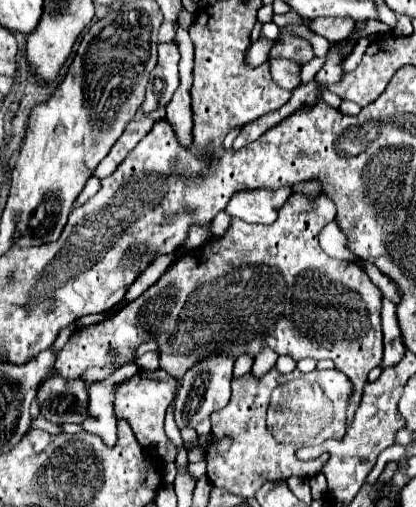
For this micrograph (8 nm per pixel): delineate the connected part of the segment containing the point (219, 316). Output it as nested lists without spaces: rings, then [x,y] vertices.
[[[293,193],[278,212],[276,221],[271,225],[252,225],[252,223],[240,221],[240,219],[232,219],[230,227],[226,229],[226,233],[222,237],[208,239],[198,249],[194,249],[194,251],[182,255],[180,259],[176,259],[150,289],[146,289],[136,301],[132,301],[126,307],[122,307],[110,321],[102,321],[102,323],[96,323],[96,325],[90,325],[90,327],[76,329],[72,333],[72,337],[68,339],[68,343],[58,353],[58,359],[56,359],[56,365],[54,365],[56,371],[64,379],[78,379],[88,367],[108,367],[108,365],[116,365],[118,367],[118,365],[124,365],[124,363],[130,361],[130,355],[134,353],[134,349],[140,343],[156,341],[158,343],[158,353],[160,353],[160,367],[164,371],[168,371],[170,375],[180,379],[188,369],[192,369],[196,363],[200,363],[200,359],[206,359],[208,355],[232,355],[236,359],[236,357],[248,353],[248,355],[256,357],[264,347],[270,347],[278,355],[288,355],[294,361],[300,361],[304,357],[312,357],[316,361],[318,359],[332,359],[336,369],[346,373],[350,377],[352,385],[354,385],[354,395],[352,395],[352,401],[350,401],[350,407],[348,407],[348,413],[346,413],[348,415],[348,425],[350,425],[354,415],[356,415],[356,407],[360,405],[364,385],[368,383],[368,373],[382,363],[382,329],[380,329],[380,299],[382,299],[382,293],[370,281],[370,277],[364,273],[364,269],[358,263],[354,263],[354,261],[336,261],[336,259],[330,259],[322,251],[322,247],[320,247],[318,242],[318,235],[334,219],[334,215],[336,215],[336,205],[324,193],[320,193],[314,200],[310,200],[300,193]]]

